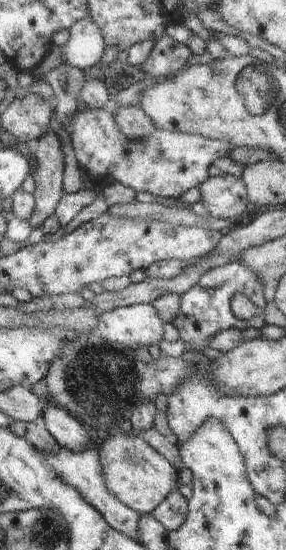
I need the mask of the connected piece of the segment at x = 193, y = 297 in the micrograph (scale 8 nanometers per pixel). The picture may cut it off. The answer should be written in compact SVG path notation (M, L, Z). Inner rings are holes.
M234 260L220 267L206 270L206 273L202 273L190 289L180 294L179 313L172 319L169 326L172 325L176 329L178 339L192 345L192 347L202 349L202 347L208 347L210 337L220 331L230 328L238 330L249 327L261 328L265 324L262 318L265 302L262 285L256 279L256 273L252 273L252 269L246 269L242 263ZM236 293L247 297L250 303L256 307L255 314L251 318L238 320L230 312L230 301Z

